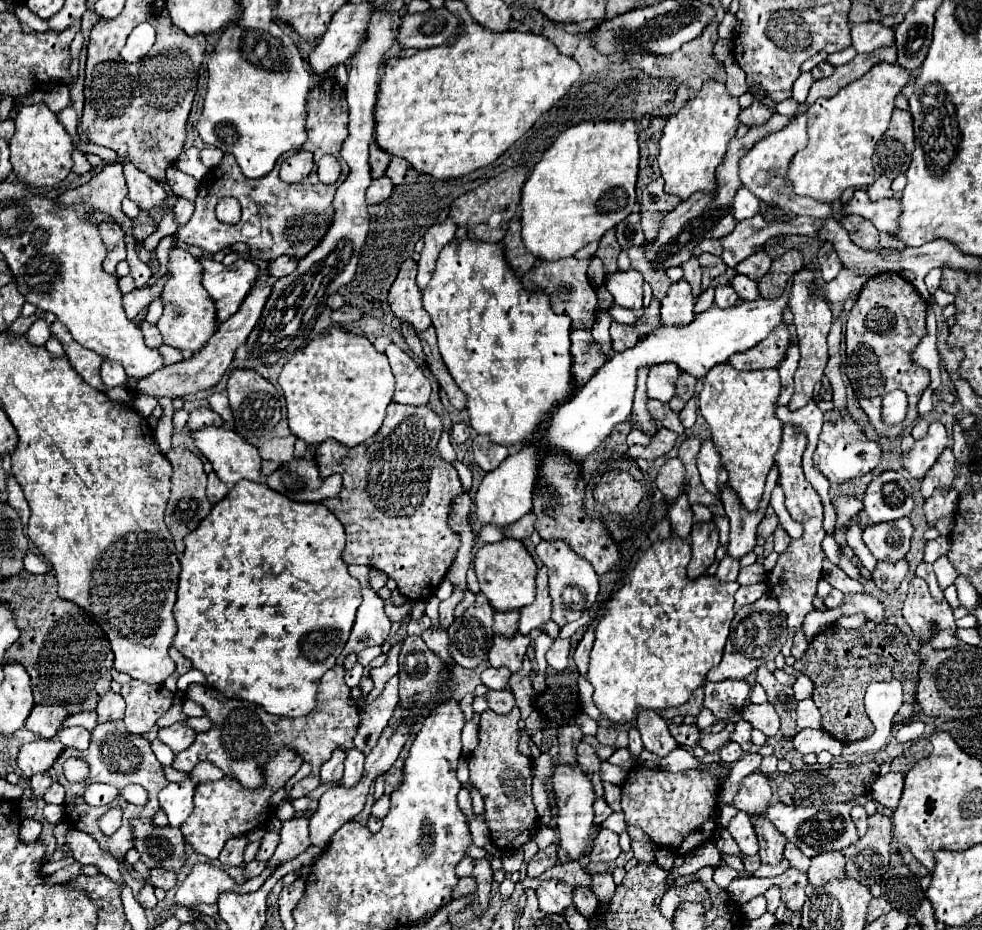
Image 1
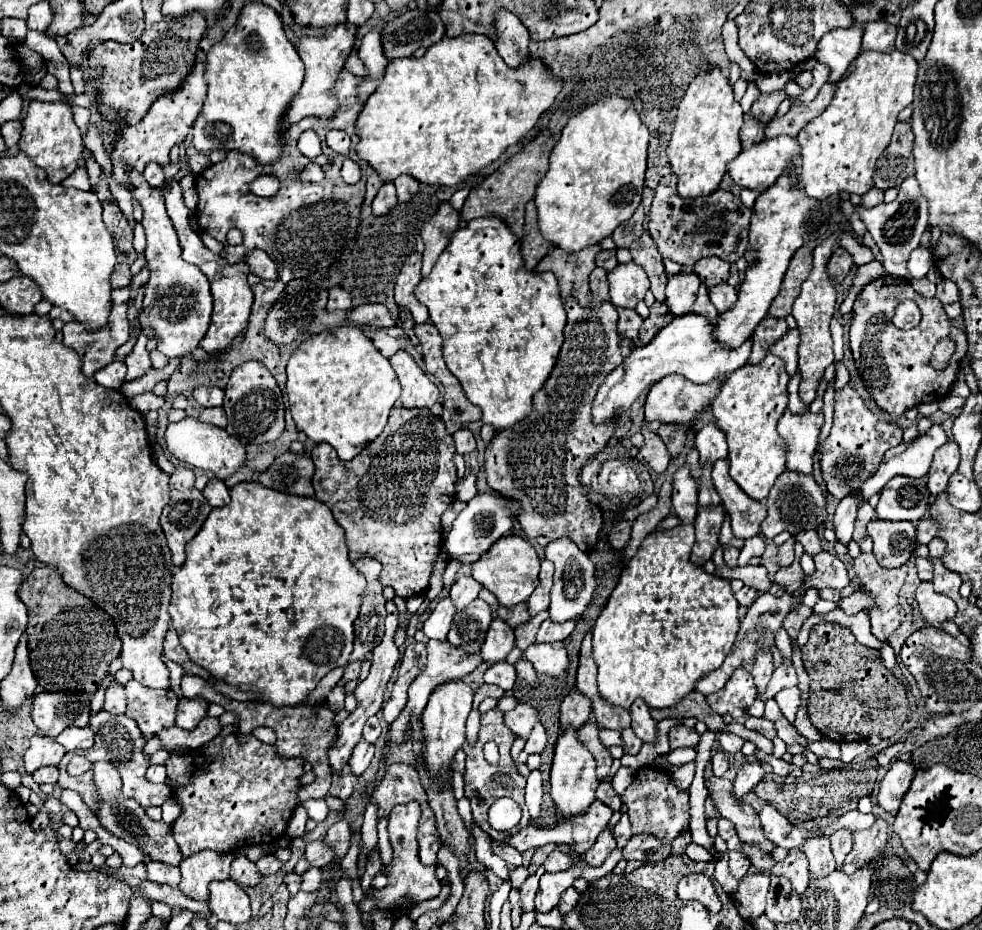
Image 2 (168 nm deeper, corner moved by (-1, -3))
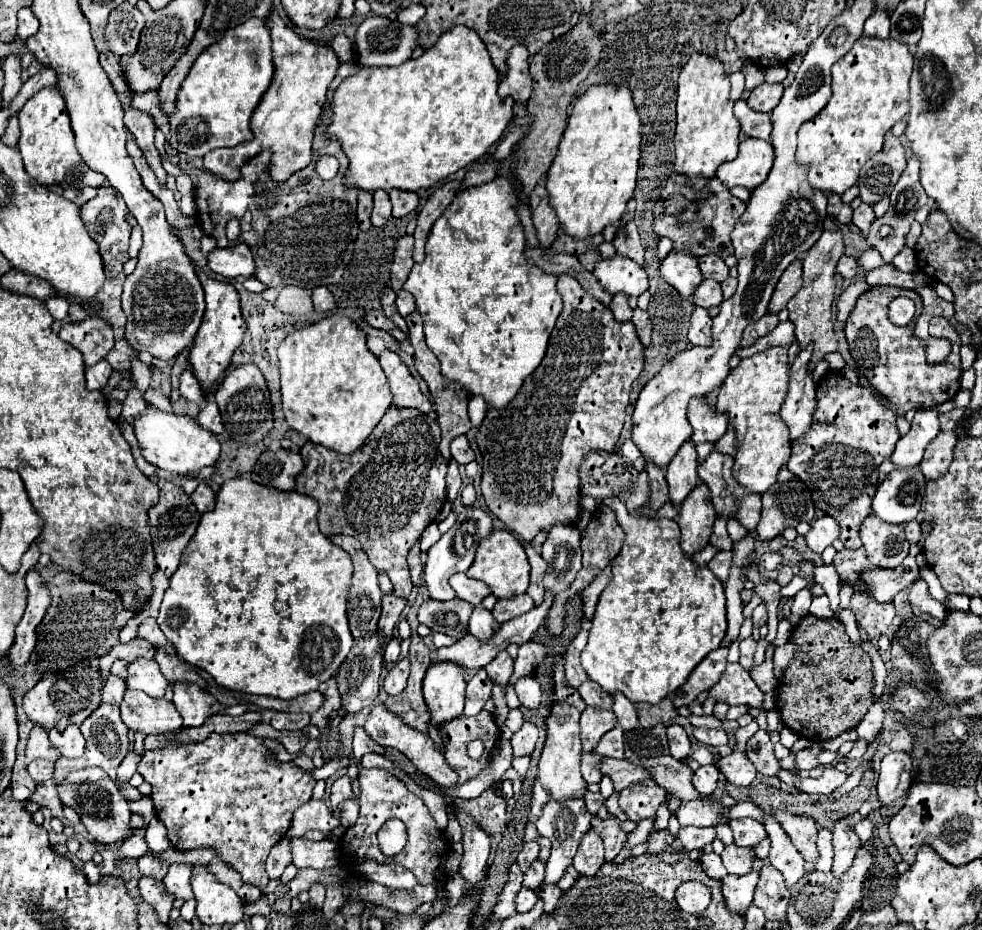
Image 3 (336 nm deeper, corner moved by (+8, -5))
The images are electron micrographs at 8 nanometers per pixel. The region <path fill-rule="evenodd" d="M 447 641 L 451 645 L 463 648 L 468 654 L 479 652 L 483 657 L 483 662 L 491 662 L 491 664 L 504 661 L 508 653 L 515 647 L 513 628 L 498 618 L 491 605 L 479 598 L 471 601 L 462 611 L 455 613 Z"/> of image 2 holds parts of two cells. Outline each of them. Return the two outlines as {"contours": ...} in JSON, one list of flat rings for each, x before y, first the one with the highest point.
{"contours":[[[474,599,465,609,455,613,447,641,451,645,463,648,468,654,480,652,492,622,493,611,493,607,486,601]],[[492,612,492,622,486,632,486,638,482,642,480,655,483,662,496,664,504,661,515,647,515,635,513,628,499,619,496,612]]]}

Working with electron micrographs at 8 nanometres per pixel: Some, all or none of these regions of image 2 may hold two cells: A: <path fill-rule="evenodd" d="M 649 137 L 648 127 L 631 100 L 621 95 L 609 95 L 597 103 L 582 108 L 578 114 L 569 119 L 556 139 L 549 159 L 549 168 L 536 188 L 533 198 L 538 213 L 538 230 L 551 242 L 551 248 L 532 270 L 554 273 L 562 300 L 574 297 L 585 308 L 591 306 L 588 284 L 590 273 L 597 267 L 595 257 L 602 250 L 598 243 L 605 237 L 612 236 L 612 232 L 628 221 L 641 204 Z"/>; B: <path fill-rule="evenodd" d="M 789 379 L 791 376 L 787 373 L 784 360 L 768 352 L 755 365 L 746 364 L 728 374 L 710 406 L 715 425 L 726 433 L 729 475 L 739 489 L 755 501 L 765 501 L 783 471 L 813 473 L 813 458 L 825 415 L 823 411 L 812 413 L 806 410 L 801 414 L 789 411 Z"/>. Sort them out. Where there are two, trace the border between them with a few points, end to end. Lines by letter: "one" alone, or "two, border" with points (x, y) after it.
A: two, border (597, 244), (591, 244), (577, 250), (569, 250), (556, 245), (551, 246)
B: two, border (786, 407), (777, 421), (776, 429), (786, 446), (785, 467), (787, 469)

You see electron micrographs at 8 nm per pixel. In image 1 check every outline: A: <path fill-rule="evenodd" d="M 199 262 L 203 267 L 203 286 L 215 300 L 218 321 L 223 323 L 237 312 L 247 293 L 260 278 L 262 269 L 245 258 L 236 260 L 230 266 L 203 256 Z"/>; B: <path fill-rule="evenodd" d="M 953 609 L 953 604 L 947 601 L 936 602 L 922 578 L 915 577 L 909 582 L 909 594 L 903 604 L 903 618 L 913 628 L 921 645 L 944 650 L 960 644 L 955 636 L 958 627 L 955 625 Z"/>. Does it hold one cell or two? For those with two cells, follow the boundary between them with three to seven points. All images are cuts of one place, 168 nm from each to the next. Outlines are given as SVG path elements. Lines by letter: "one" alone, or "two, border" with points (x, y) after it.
A: one
B: one

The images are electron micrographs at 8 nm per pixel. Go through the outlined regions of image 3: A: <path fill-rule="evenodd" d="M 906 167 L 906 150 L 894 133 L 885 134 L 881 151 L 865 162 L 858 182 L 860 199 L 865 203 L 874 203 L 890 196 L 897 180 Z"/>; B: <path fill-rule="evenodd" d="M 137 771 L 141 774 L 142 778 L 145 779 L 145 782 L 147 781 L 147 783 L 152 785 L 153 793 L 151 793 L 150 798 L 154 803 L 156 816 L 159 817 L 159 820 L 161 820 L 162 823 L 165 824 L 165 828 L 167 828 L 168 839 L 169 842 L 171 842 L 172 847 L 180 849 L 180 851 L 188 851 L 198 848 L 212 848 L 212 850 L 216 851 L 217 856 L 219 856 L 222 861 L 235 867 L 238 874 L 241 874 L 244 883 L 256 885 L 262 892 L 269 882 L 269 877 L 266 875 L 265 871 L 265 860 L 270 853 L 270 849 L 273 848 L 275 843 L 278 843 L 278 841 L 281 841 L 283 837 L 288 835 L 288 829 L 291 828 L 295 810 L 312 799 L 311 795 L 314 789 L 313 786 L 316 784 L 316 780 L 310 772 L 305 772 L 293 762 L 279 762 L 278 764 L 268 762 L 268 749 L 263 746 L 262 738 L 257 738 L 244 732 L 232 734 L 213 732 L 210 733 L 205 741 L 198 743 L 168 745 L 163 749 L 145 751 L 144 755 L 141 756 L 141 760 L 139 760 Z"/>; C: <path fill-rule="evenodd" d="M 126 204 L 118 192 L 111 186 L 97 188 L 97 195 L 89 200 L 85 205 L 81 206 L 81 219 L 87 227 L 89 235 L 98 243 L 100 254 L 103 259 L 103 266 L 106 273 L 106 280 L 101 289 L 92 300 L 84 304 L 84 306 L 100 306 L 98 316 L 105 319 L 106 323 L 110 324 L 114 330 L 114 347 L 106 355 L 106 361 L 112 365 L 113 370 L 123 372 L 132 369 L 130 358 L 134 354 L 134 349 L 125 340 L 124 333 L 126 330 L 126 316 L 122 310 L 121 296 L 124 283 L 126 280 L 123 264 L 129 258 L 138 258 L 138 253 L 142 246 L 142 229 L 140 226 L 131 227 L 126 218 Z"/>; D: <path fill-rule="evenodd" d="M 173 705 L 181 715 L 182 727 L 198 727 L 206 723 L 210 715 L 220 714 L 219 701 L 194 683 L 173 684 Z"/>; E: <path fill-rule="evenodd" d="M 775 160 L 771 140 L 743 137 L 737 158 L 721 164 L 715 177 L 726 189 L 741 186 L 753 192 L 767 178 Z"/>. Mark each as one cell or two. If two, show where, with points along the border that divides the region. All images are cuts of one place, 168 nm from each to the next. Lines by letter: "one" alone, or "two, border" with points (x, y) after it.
A: one
B: one
C: two, border (132, 227), (129, 231), (127, 248), (127, 254), (130, 257)
D: one
E: one

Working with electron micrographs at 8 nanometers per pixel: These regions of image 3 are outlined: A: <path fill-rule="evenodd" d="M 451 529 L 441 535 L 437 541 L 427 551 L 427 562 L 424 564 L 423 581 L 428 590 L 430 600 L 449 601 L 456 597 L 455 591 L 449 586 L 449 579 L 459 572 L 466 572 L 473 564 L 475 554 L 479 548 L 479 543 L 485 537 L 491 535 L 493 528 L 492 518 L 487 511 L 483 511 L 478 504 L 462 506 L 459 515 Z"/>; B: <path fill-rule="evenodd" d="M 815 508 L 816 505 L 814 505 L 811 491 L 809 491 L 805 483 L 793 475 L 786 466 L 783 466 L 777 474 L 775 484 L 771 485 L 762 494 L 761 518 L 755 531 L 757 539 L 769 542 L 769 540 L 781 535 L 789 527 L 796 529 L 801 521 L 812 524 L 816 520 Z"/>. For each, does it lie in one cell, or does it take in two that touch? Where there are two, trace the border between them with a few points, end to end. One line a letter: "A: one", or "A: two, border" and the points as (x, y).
A: one
B: one

